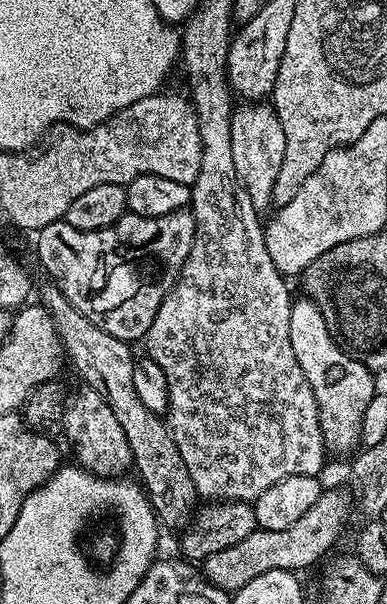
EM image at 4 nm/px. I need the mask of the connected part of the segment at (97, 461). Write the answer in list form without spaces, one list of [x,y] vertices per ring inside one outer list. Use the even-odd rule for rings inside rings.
[[[87,386],[81,387],[81,392],[71,393],[70,399],[64,405],[64,436],[72,443],[72,452],[76,455],[75,463],[87,472],[96,476],[120,478],[124,471],[132,468],[130,442],[126,442],[126,434],[114,418],[114,410],[106,406],[106,402],[95,390]]]

